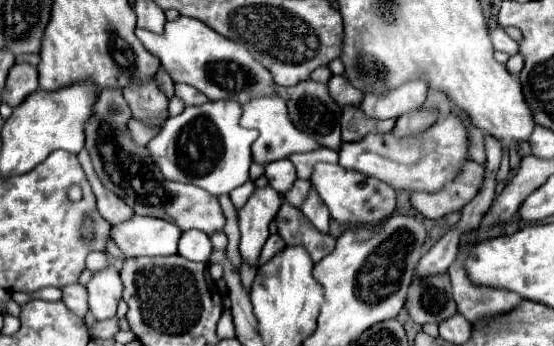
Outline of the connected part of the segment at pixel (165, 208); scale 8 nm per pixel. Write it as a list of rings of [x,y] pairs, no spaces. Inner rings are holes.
[[[103,88],[97,104],[93,106],[93,118],[85,124],[87,142],[85,148],[91,154],[95,172],[101,184],[117,194],[125,204],[129,204],[135,214],[153,216],[167,222],[177,224],[185,230],[203,230],[207,236],[225,228],[225,214],[219,206],[219,200],[191,184],[169,182],[161,178],[159,168],[149,160],[149,152],[145,146],[137,146],[125,132],[125,122],[131,118],[131,108],[125,102],[119,88]]]

